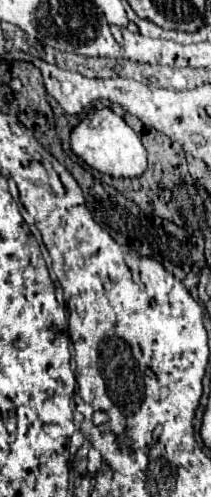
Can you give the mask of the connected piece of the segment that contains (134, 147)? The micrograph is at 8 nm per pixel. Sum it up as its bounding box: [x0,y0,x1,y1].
[70,109,146,177]

